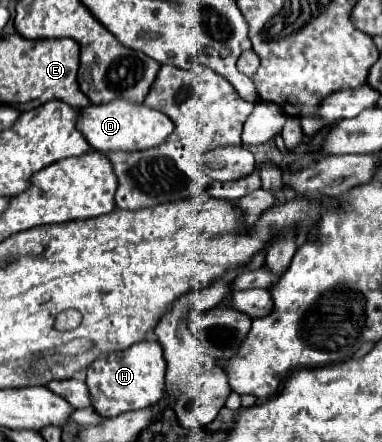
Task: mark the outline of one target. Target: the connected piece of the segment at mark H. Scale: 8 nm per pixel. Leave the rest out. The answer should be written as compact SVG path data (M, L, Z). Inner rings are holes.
M140 341L122 353L98 357L98 361L86 369L86 385L94 411L102 417L116 417L126 411L154 405L164 395L164 373L166 361L162 357L162 347L156 341Z

